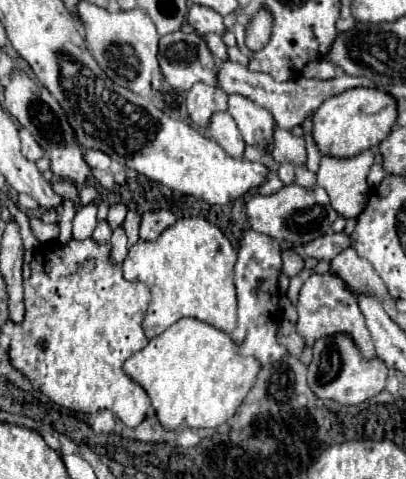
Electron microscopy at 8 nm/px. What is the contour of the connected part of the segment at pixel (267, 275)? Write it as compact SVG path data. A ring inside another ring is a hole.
M248 229L240 241L238 261L234 265L234 285L238 291L238 323L232 331L238 351L242 355L252 355L262 361L280 361L288 351L276 341L276 323L272 315L278 311L274 307L274 295L278 293L278 277L282 269L280 245L276 239Z

